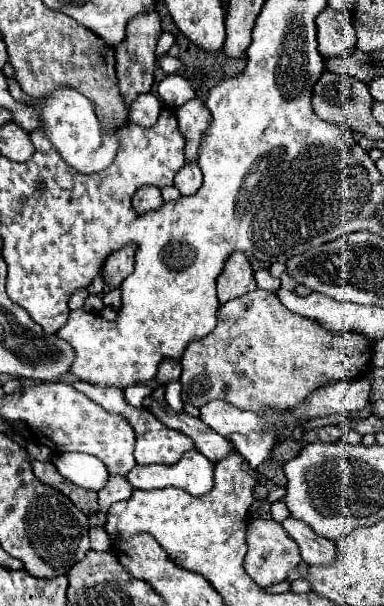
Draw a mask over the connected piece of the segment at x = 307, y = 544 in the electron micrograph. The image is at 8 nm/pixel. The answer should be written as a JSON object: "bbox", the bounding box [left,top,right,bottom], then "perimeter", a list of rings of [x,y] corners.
{"bbox":[282,517,338,567],"perimeter":[[[286,517],[282,521],[282,527],[298,543],[298,547],[302,551],[302,561],[306,565],[328,567],[330,563],[336,563],[338,545],[334,541],[328,541],[320,535],[314,535],[314,531],[310,531],[310,527],[306,527],[304,523],[298,523],[298,519]]]}

